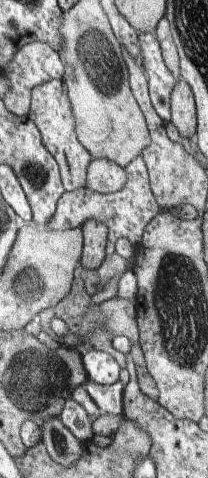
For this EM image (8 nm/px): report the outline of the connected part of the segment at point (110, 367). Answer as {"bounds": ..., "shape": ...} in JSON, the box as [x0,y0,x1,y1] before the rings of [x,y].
{"bounds":[82,351,121,386],"shape":[[[89,351],[82,355],[82,363],[88,380],[94,383],[109,386],[119,381],[121,367],[105,351]]]}

